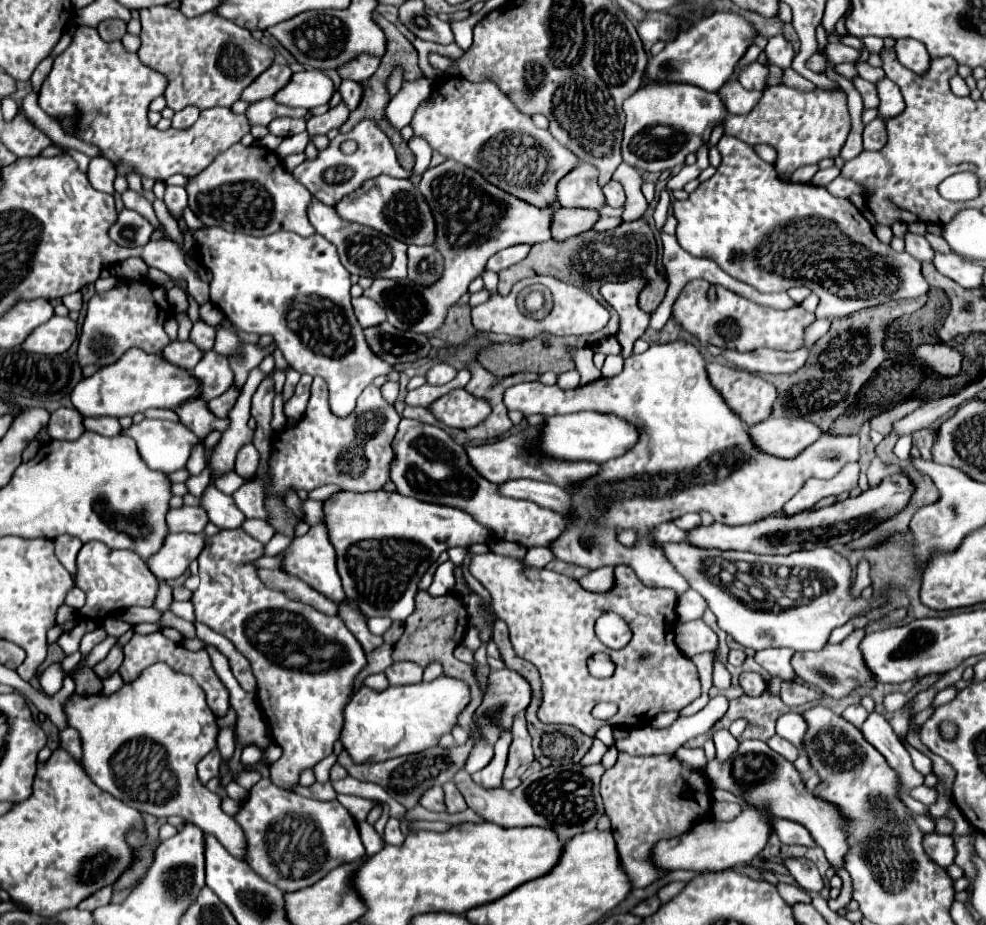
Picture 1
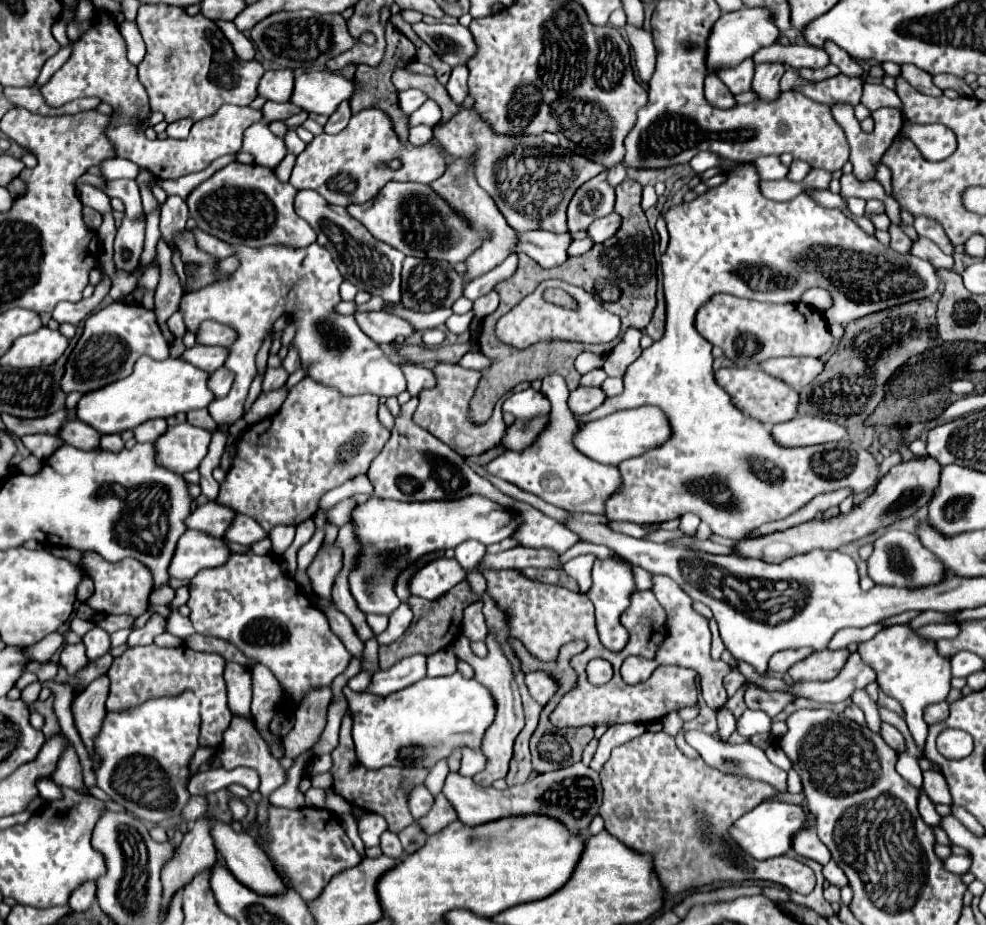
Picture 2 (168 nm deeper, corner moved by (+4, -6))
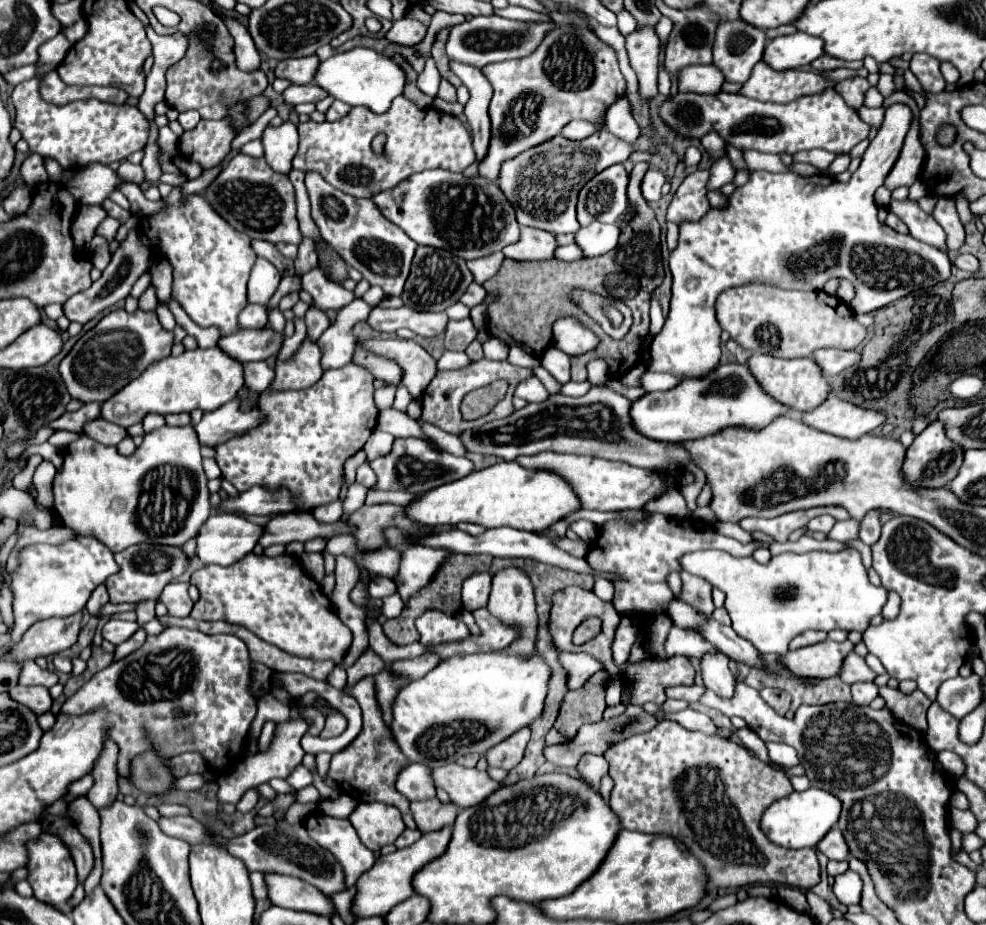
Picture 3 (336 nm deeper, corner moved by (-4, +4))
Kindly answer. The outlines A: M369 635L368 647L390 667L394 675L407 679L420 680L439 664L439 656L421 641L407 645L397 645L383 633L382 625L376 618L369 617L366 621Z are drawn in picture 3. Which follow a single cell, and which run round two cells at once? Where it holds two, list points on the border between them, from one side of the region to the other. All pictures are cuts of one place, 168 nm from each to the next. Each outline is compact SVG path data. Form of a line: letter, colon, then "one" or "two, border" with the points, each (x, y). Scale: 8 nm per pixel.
A: two, border (431, 650), (415, 658), (399, 659), (388, 665)

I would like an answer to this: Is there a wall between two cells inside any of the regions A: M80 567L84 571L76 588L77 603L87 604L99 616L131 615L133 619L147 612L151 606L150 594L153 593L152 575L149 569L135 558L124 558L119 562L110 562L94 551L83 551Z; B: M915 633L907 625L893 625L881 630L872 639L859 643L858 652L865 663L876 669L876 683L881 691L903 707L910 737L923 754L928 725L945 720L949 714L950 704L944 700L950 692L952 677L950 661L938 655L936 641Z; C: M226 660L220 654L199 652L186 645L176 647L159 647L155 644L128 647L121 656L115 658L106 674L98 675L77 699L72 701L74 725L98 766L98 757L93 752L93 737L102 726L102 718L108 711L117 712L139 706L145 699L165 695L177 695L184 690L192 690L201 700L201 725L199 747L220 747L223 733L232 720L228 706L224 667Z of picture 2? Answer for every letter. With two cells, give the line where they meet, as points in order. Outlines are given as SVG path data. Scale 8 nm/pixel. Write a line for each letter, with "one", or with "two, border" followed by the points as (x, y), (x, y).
A: two, border (85, 573), (92, 581), (93, 591), (84, 603)
B: two, border (943, 701), (932, 703), (924, 709), (923, 718), (928, 724)
C: two, border (106, 674), (109, 681), (109, 691), (105, 700), (105, 709), (107, 711)

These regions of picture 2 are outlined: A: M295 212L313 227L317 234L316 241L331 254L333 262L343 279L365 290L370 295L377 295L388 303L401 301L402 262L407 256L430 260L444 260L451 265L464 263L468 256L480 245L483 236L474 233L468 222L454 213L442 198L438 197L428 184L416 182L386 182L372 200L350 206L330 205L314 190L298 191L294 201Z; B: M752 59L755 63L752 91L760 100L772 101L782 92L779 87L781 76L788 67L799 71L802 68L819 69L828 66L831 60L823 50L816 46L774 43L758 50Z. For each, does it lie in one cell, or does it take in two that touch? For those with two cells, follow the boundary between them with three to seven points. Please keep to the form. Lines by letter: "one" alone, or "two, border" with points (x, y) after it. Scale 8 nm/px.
A: two, border (346, 207), (345, 210), (375, 237), (388, 245), (392, 245), (405, 257)
B: two, border (756, 65), (765, 61), (780, 61), (787, 67)

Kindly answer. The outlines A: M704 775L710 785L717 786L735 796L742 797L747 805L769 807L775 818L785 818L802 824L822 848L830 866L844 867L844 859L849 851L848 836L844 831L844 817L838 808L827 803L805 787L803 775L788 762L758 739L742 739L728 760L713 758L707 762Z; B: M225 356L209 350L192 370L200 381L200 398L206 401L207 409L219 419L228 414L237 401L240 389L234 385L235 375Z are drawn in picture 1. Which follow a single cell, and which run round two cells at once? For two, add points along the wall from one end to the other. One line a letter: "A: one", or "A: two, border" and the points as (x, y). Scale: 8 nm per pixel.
A: one
B: two, border (234, 386), (220, 395), (206, 401)

